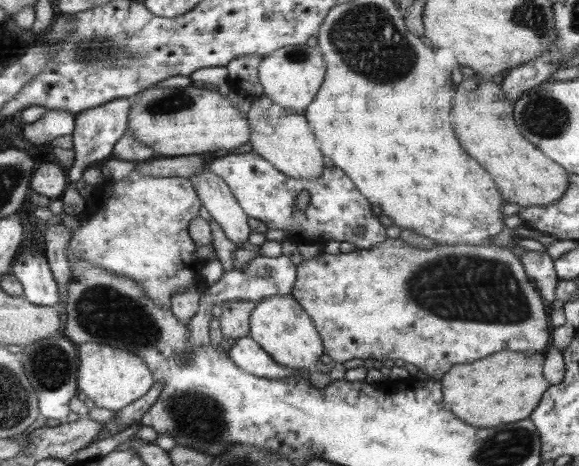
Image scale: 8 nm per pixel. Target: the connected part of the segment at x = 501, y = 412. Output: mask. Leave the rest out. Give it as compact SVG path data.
M502 351L474 364L455 364L440 380L445 404L468 424L482 428L528 419L552 386L542 374L544 359L542 352Z

